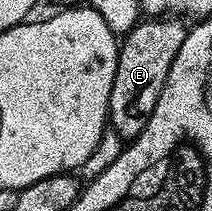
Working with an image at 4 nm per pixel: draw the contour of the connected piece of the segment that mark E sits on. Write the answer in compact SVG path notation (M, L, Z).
M146 17L135 23L131 31L125 32L121 40L108 123L123 141L134 139L142 132L144 125L148 125L148 117L152 117L152 109L156 109L156 101L160 101L168 69L172 69L172 61L176 53L180 53L188 30L187 24L181 22L185 23L178 17Z

